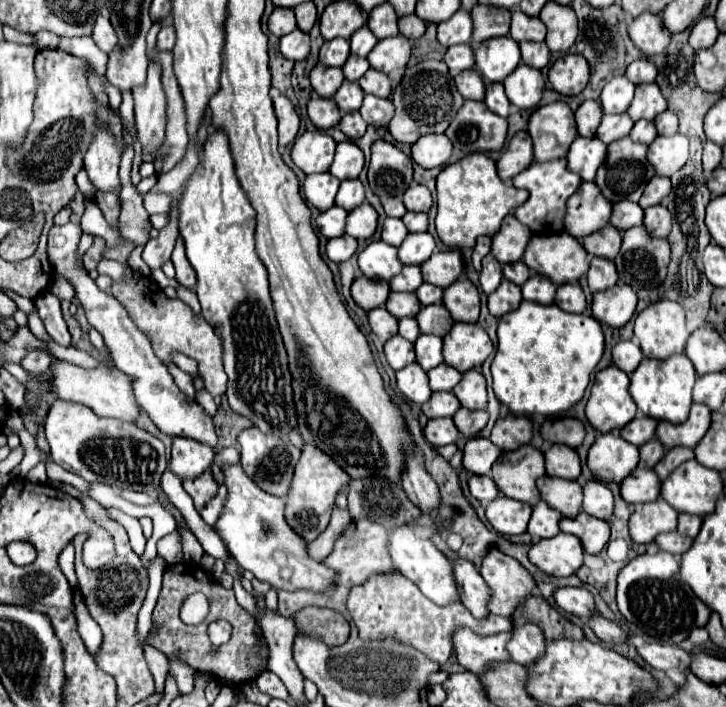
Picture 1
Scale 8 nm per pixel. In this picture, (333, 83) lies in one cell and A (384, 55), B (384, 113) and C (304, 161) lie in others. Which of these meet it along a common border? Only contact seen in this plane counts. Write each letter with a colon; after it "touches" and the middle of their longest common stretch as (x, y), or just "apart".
A: apart
B: apart
C: apart

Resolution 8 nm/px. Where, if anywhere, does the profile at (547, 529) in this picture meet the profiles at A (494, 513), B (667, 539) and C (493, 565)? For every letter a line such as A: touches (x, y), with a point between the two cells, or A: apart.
A: touches (529, 518)
B: apart
C: apart

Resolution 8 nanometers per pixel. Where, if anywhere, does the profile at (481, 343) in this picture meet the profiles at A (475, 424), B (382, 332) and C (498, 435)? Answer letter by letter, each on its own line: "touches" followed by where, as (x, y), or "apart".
A: apart
B: apart
C: apart

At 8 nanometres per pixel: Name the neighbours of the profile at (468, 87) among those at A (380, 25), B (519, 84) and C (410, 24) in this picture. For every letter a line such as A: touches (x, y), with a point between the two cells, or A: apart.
A: apart
B: apart
C: apart

